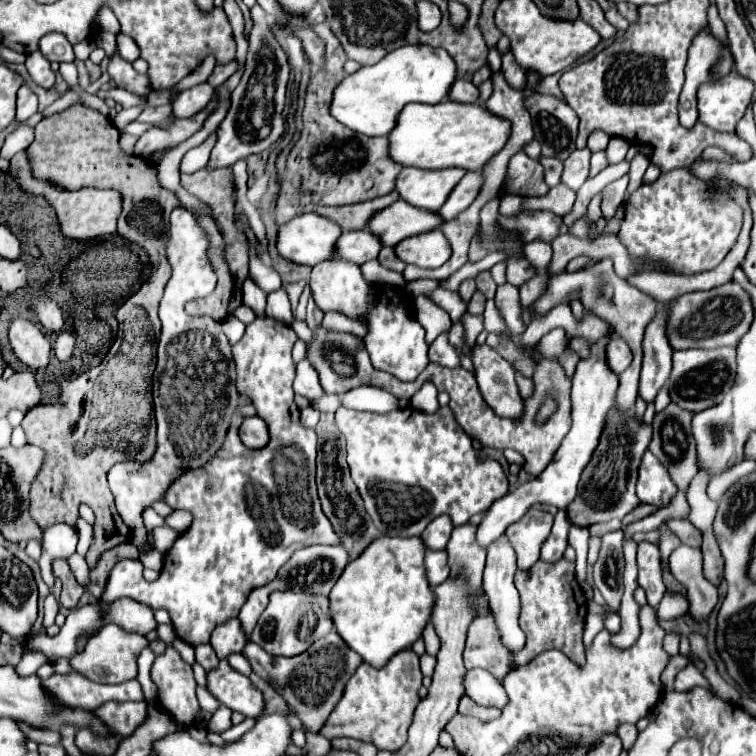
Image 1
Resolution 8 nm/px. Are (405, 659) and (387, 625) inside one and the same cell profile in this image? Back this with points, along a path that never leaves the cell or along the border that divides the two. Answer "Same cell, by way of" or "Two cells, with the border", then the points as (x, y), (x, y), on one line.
Two cells, with the border (363, 663), (369, 664), (374, 668), (383, 668), (390, 661), (390, 658), (395, 656), (400, 650), (412, 647)

